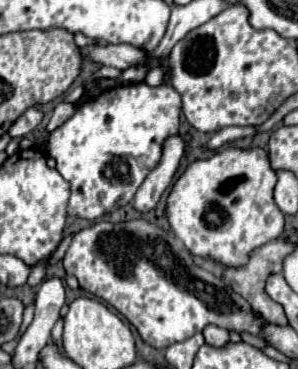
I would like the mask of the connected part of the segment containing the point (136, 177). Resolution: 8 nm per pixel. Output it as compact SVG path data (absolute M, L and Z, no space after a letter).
M145 81L133 85L119 85L85 101L71 119L67 119L61 127L49 133L45 147L45 155L57 161L57 171L71 185L67 211L83 219L97 219L113 211L121 199L131 201L137 187L147 177L147 173L157 165L163 141L169 135L179 133L179 113L181 113L181 95L167 83L159 87L151 87Z

